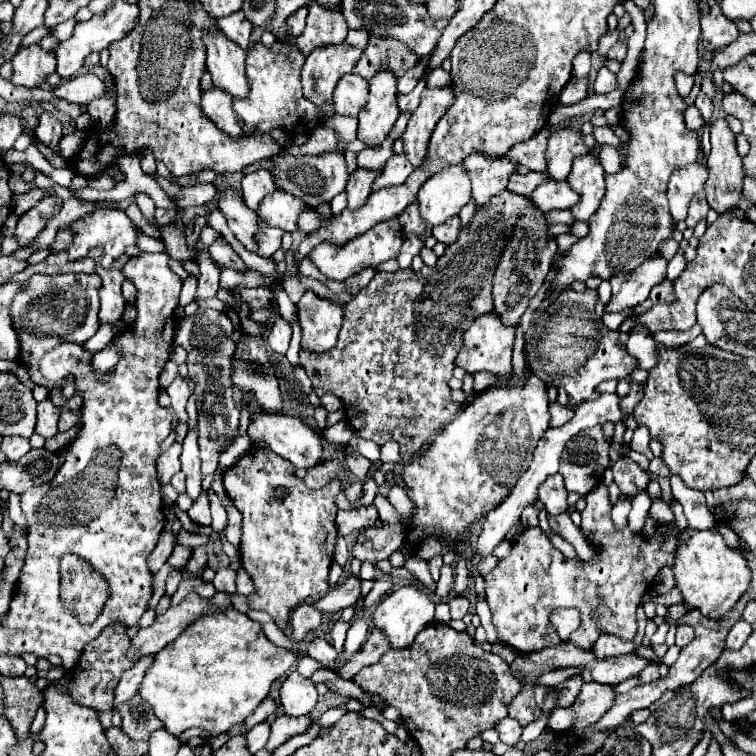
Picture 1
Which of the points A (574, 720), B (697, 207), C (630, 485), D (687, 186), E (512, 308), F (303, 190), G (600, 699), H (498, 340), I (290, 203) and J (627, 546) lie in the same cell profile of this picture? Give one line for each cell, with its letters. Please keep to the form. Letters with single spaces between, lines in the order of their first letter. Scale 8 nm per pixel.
A G
B
C
D
E
F
H
I
J

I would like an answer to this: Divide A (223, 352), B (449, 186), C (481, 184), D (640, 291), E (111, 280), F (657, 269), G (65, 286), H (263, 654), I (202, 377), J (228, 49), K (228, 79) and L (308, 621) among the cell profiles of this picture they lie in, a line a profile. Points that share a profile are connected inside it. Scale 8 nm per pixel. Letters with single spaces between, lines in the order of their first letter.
A I
B
C
D F
E
G
H
J K
L

